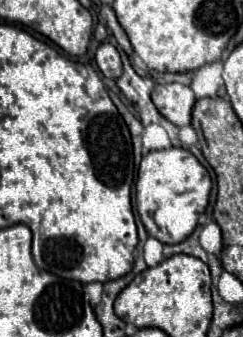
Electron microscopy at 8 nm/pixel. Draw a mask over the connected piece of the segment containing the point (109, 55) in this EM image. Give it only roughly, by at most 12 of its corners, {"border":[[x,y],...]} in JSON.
{"border":[[110,42],[100,44],[96,64],[106,78],[122,74],[122,60]]}

